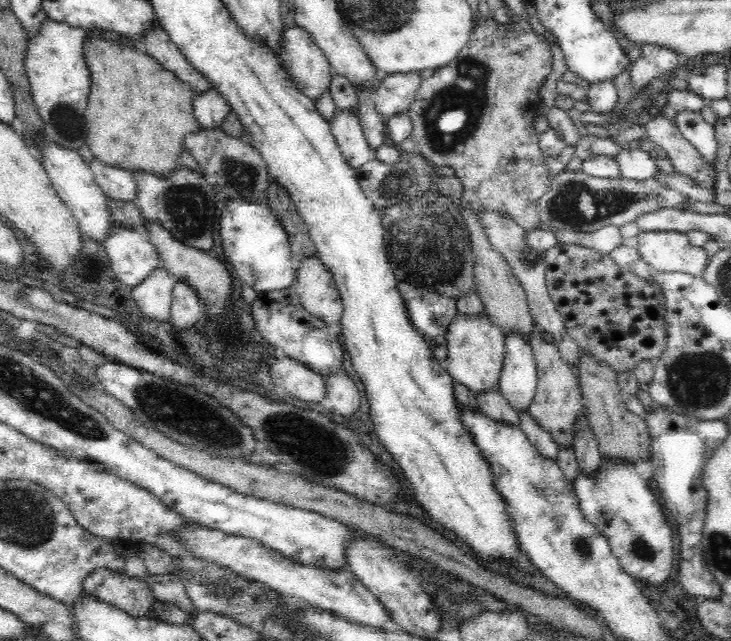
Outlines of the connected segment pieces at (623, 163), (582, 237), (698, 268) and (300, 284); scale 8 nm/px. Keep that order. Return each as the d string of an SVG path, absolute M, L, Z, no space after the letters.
M640 148L636 150L622 150L616 158L614 158L620 166L620 174L628 180L648 180L658 172L656 166L656 158L650 152L642 152Z
M540 222L540 230L552 232L558 244L578 244L582 248L596 250L604 256L610 256L624 242L624 238L620 236L620 228L616 226L604 226L594 232L570 232L570 230L554 230L550 224Z
M640 232L638 256L656 274L690 274L700 278L708 266L704 248L688 242L688 234Z
M318 256L302 260L296 272L294 290L308 314L314 314L328 326L340 324L344 304L334 284L334 276L326 270Z

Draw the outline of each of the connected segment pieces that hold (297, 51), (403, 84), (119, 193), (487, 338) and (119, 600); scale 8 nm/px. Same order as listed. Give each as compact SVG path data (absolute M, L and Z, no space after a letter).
M298 26L286 28L286 32L282 34L278 58L286 72L294 78L298 90L314 102L318 100L318 96L330 90L332 66L326 60L324 52L310 38L310 34L306 34Z
M418 72L386 76L380 88L376 90L378 112L384 116L398 116L408 112L420 84L422 84L422 78L418 76Z
M100 160L90 162L92 174L96 184L104 190L104 194L112 200L122 200L122 202L136 202L138 198L138 184L132 172L124 168L114 168L106 166Z
M486 312L470 318L466 314L458 314L448 326L448 358L446 370L450 378L462 386L466 386L476 398L488 390L496 390L500 384L500 374L504 366L506 354L506 336L500 328L488 320Z
M92 570L92 574L84 580L84 592L100 602L118 606L132 618L144 618L156 602L146 582L130 578L126 572L116 574L112 570Z

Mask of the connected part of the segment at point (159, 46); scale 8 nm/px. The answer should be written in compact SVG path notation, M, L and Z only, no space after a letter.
M156 24L148 34L144 34L144 52L150 54L154 60L158 60L164 68L176 74L182 82L186 82L194 94L202 94L210 90L210 82L194 70L194 66L186 60L186 56L180 52L180 48L170 40L170 36Z

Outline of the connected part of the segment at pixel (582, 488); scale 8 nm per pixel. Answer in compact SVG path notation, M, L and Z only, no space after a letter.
M604 462L596 472L580 472L574 480L574 492L580 500L584 520L592 522L610 542L612 554L620 560L626 574L642 586L662 584L672 570L672 528L664 516L664 506L654 486L648 486L630 462Z

